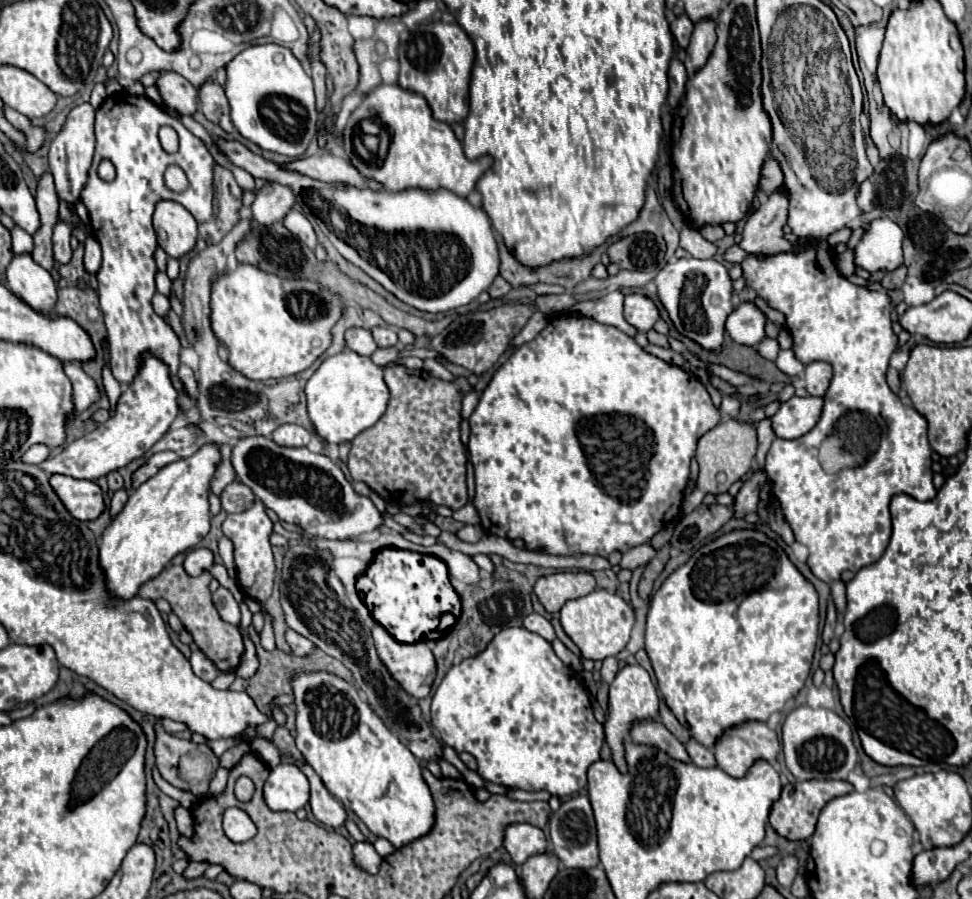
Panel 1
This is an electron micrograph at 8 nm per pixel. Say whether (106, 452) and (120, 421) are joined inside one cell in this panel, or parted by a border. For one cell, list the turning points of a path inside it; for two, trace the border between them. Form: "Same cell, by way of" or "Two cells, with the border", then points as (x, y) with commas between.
Same cell, by way of (111, 449)

